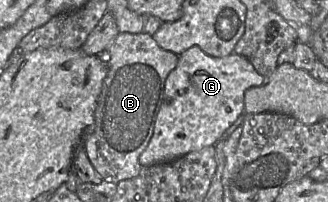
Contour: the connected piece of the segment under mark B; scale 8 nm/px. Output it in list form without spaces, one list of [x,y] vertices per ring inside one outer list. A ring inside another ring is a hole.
[[[120,32],[100,59],[107,64],[108,73],[95,109],[95,129],[84,149],[103,179],[119,183],[138,176],[142,170],[139,157],[153,136],[165,82],[177,66],[179,55],[161,48],[146,32]]]

